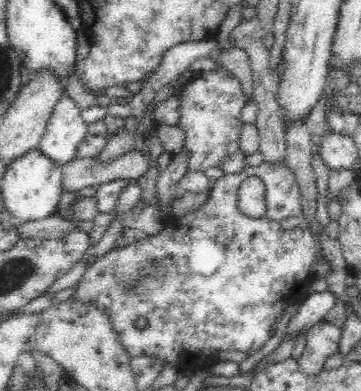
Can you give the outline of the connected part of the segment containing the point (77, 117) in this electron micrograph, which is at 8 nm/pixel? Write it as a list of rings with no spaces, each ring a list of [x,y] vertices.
[[[65,93],[46,121],[39,149],[60,166],[76,157],[77,148],[87,137],[87,124],[81,119],[81,111]]]

